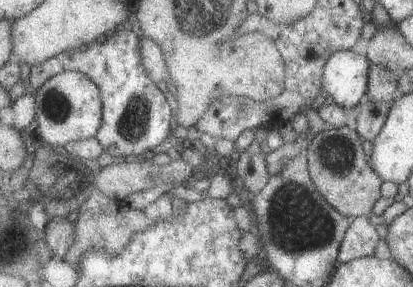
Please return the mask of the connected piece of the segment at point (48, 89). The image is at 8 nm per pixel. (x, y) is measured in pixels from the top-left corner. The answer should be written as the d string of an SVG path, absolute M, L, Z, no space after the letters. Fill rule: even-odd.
M68 71L56 75L47 80L36 94L36 120L38 128L35 135L39 135L43 142L53 145L56 148L65 146L69 142L78 142L81 140L90 140L96 138L104 122L103 98L101 98L100 87L87 74L79 71Z

